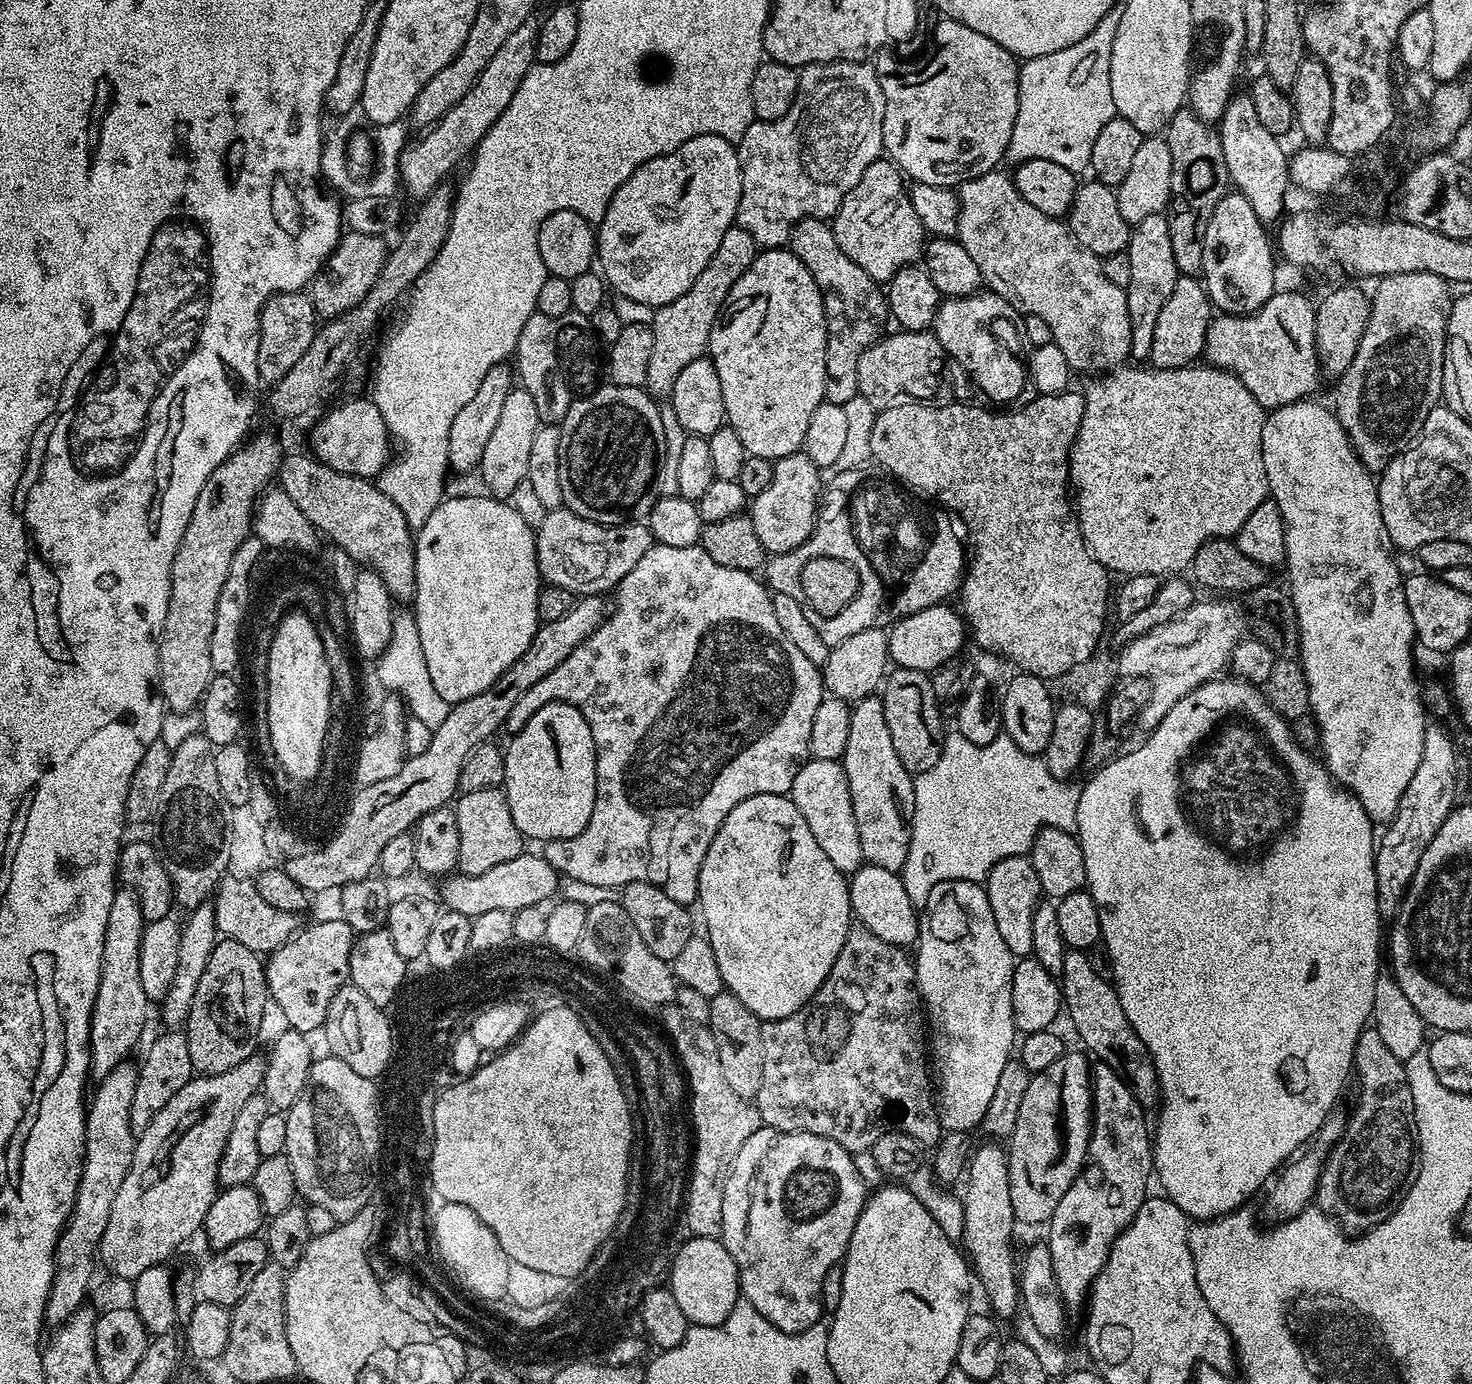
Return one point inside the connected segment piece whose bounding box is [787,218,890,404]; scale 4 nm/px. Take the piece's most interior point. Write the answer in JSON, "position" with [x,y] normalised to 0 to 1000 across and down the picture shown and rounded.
{"position":[581,222]}

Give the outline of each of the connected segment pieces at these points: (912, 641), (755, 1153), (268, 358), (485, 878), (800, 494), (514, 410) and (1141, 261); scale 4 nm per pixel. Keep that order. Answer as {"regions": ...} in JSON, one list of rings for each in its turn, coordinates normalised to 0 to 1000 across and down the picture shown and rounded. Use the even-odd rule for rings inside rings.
{"regions":[[[[643,436],[635,436],[605,452],[603,457],[603,476],[608,482],[632,487],[654,472],[652,470],[655,468],[655,460],[656,462],[656,449],[649,439],[644,439]]],[[[517,814],[512,819],[510,819],[510,822],[507,822],[507,825],[504,825],[504,831],[501,831],[501,834],[499,837],[490,863],[490,889],[489,893],[493,903],[496,903],[496,909],[499,909],[499,912],[501,915],[503,937],[508,939],[510,944],[512,944],[512,947],[515,947],[515,949],[518,949],[518,952],[520,952],[520,955],[529,958],[529,961],[532,962],[544,962],[550,958],[558,956],[557,933],[558,932],[558,923],[561,923],[561,918],[569,915],[573,911],[577,895],[580,892],[580,886],[587,874],[588,866],[588,856],[587,852],[583,848],[579,833],[575,832],[572,828],[569,828],[569,825],[564,825],[564,822],[558,822],[556,819],[532,818],[521,814]]],[[[206,210],[190,211],[179,219],[177,225],[175,241],[175,270],[177,278],[184,279],[194,273],[194,270],[202,262],[202,259],[211,253],[215,236],[216,229],[212,215]]],[[[355,615],[353,618],[346,620],[346,623],[341,623],[341,626],[330,629],[330,632],[305,632],[301,637],[302,642],[300,643],[298,650],[304,658],[320,663],[330,660],[332,658],[344,658],[349,660],[357,655],[369,654],[374,651],[379,645],[378,636],[379,631],[370,622],[369,618],[361,618]]],[[[542,326],[526,335],[526,345],[518,357],[510,359],[510,372],[512,383],[518,392],[520,400],[529,400],[545,395],[554,382],[554,366],[557,363],[558,347],[558,339],[550,334],[546,326]]],[[[349,279],[346,285],[344,285],[344,291],[341,293],[341,299],[338,301],[338,308],[333,317],[330,319],[330,326],[327,327],[327,334],[325,344],[329,346],[332,356],[337,360],[346,360],[352,350],[359,346],[360,337],[360,322],[363,319],[363,314],[368,309],[365,302],[365,293],[357,280]]],[[[791,153],[776,158],[776,160],[768,163],[768,166],[765,180],[768,186],[768,207],[765,210],[768,224],[768,257],[770,261],[777,262],[783,257],[787,226],[792,215],[795,215],[795,210],[798,210],[798,204],[802,197],[798,189],[798,178],[795,178],[795,163]]]]}

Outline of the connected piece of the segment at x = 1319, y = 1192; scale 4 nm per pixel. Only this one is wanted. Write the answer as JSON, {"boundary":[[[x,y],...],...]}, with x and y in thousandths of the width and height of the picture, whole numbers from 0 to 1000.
{"boundary":[[[927,742],[920,756],[918,770],[921,780],[924,780],[924,790],[921,792],[921,801],[917,803],[913,820],[905,829],[899,840],[899,845],[894,858],[893,872],[905,879],[911,887],[918,892],[926,892],[929,888],[943,882],[944,877],[955,866],[958,857],[962,853],[963,843],[963,819],[958,785],[955,779],[954,766],[944,760],[936,744]]]}

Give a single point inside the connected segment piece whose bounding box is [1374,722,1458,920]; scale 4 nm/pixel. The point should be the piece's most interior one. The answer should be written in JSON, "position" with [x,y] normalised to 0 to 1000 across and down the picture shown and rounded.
{"position":[971,577]}

